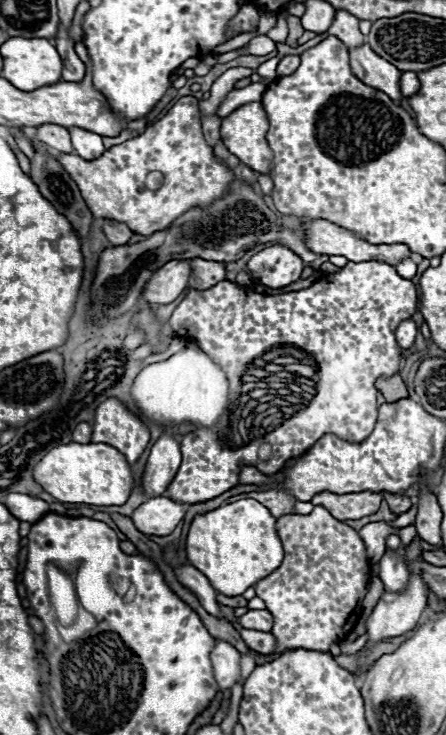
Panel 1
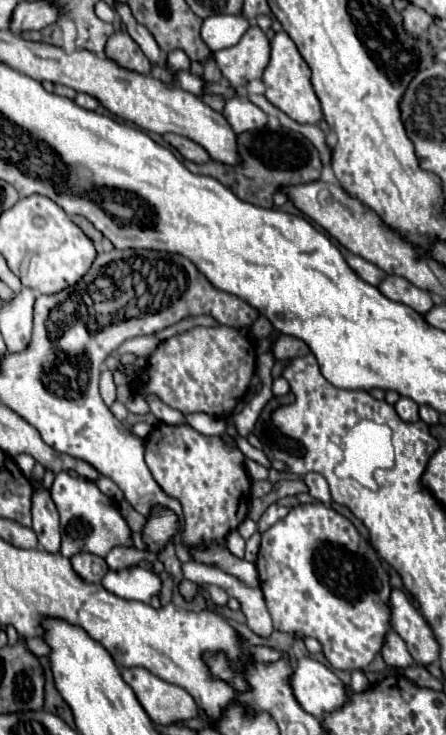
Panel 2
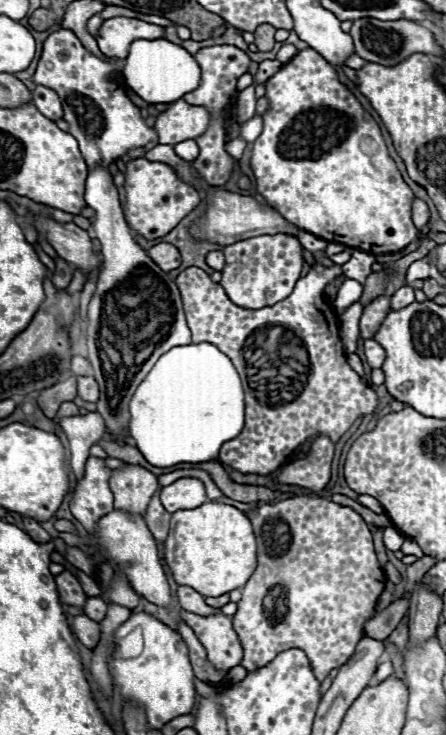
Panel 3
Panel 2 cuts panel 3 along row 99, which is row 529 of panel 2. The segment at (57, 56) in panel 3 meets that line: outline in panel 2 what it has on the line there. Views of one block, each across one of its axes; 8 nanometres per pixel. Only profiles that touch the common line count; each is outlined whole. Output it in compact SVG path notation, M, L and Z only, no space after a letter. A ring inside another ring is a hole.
M58 472L50 492L60 514L60 532L62 532L60 554L62 556L70 558L78 552L90 552L104 558L114 546L132 546L130 528L122 518L118 504L110 500L106 494L102 494L94 482L74 478L68 472Z

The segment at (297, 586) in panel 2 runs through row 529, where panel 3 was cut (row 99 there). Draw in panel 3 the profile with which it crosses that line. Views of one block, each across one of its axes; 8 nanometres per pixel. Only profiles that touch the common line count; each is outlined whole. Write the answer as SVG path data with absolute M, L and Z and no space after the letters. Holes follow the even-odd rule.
M306 48L284 64L276 76L266 82L266 98L270 100L270 110L262 116L264 130L254 142L250 166L258 194L262 194L276 212L318 238L346 244L374 256L398 252L418 238L410 214L414 194L390 158L380 126L318 52Z

